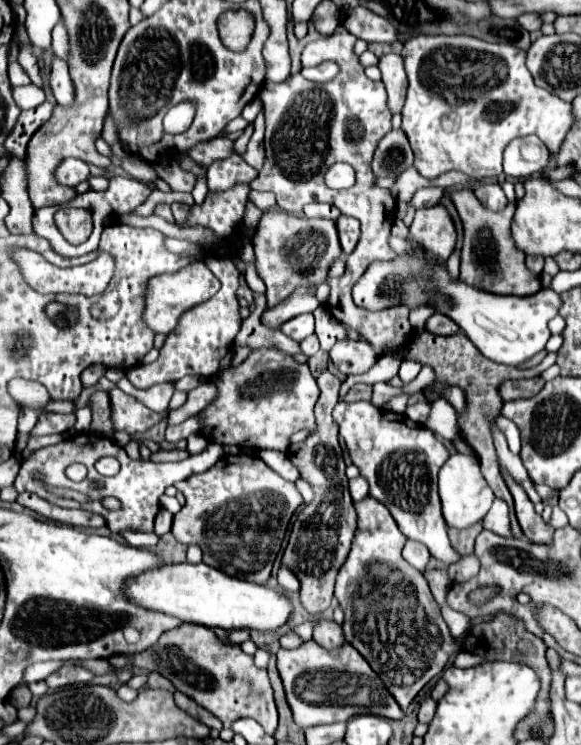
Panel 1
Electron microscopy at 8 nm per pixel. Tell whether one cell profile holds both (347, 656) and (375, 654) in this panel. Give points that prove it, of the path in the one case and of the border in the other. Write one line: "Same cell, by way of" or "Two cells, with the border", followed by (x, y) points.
Two cells, with the border (347, 642), (350, 642), (350, 645), (368, 661), (370, 667), (380, 676), (380, 679), (390, 690), (398, 705), (401, 705), (402, 711), (405, 712)

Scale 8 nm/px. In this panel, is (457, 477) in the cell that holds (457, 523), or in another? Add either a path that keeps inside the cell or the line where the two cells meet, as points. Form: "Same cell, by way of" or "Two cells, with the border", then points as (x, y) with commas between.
Same cell, by way of (457, 500)

